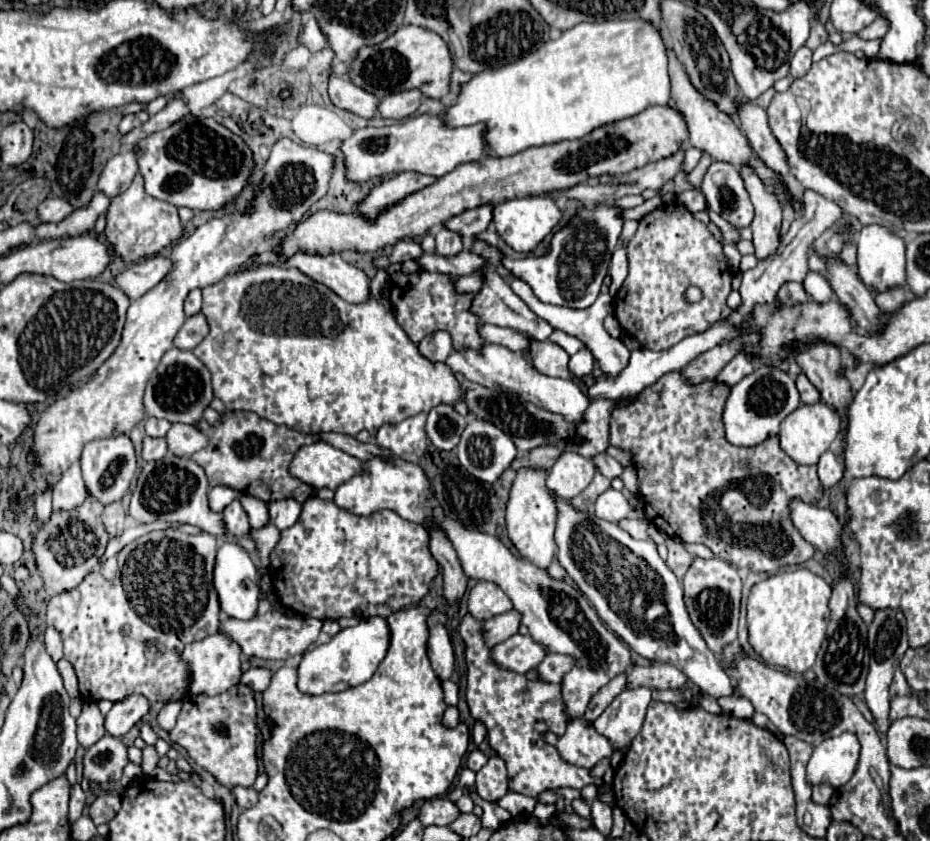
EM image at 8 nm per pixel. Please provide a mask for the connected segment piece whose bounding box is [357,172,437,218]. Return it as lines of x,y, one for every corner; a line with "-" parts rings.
399,172
393,178
383,180
379,186
375,186
371,190
371,194
359,204
357,212
367,218
375,218
387,206
403,200
405,196
413,194
415,190
421,190
421,188
433,184
435,180
437,178
429,178
429,176
417,174
417,172

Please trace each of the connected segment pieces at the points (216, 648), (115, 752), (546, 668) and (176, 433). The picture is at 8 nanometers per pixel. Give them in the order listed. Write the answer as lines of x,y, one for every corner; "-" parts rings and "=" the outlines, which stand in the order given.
211,634
203,640
191,642
181,652
181,660
189,666
189,696
193,694
221,694
239,684
241,678
241,650
225,634
=
103,736
83,756
83,776
89,782
119,782
127,758
127,746
113,736
=
547,654
543,662
537,666
537,676
539,682
549,682
549,684
559,684
561,678
575,666
575,660
571,656
561,656
561,654
=
173,424
167,432
167,442
175,456
189,458
193,452
207,446
207,436
189,424

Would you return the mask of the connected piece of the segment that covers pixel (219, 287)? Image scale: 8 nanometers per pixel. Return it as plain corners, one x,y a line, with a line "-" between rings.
253,266
247,270
235,270
227,274
221,282
203,288
203,310
201,310
211,326
211,332
207,338
193,350
193,354
209,368
213,376
213,394
229,408
229,410
251,410
257,416
277,424
277,426
289,426
291,430
305,432
305,434
319,434
325,430
333,430
339,434
349,434
355,436
359,430
369,430
371,436
377,434
377,428
385,422
401,422
413,414
419,412
429,412
437,404
455,404
463,400
463,390
461,384
457,382
453,370
443,364
443,362
429,362
419,350
417,344
411,342
411,338
405,334
405,330
397,324
395,314
381,306
375,298
369,298
367,302
355,306
339,298
333,290
327,286
311,280
309,276
301,274
297,268
285,268
285,266

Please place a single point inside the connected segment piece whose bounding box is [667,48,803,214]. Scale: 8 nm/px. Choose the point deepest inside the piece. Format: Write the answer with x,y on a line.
709,129

